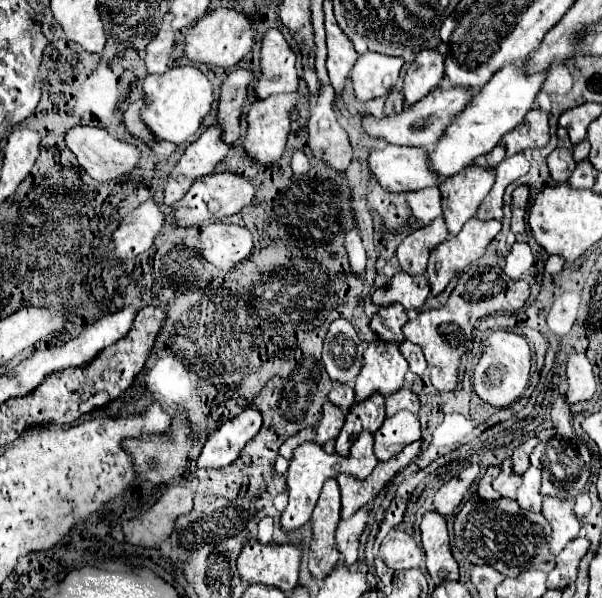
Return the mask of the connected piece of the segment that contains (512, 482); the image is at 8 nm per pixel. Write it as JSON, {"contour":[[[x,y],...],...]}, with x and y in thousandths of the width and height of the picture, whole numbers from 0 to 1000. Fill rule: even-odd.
{"contour":[[[839,769],[832,776],[832,793],[819,803],[819,816],[832,826],[832,829],[842,829],[842,833],[855,833],[855,823],[865,809],[865,796],[852,789],[852,776],[849,769]]]}

